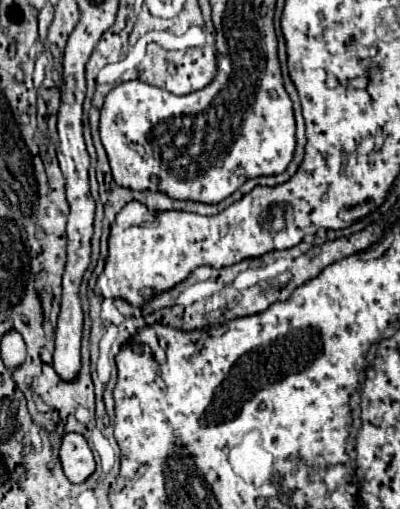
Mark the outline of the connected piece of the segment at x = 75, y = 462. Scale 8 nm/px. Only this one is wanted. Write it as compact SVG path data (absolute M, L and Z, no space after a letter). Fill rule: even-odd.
M67 433L63 437L59 457L61 457L65 477L75 485L85 483L87 477L93 475L95 471L93 453L87 445L87 439L81 433Z

